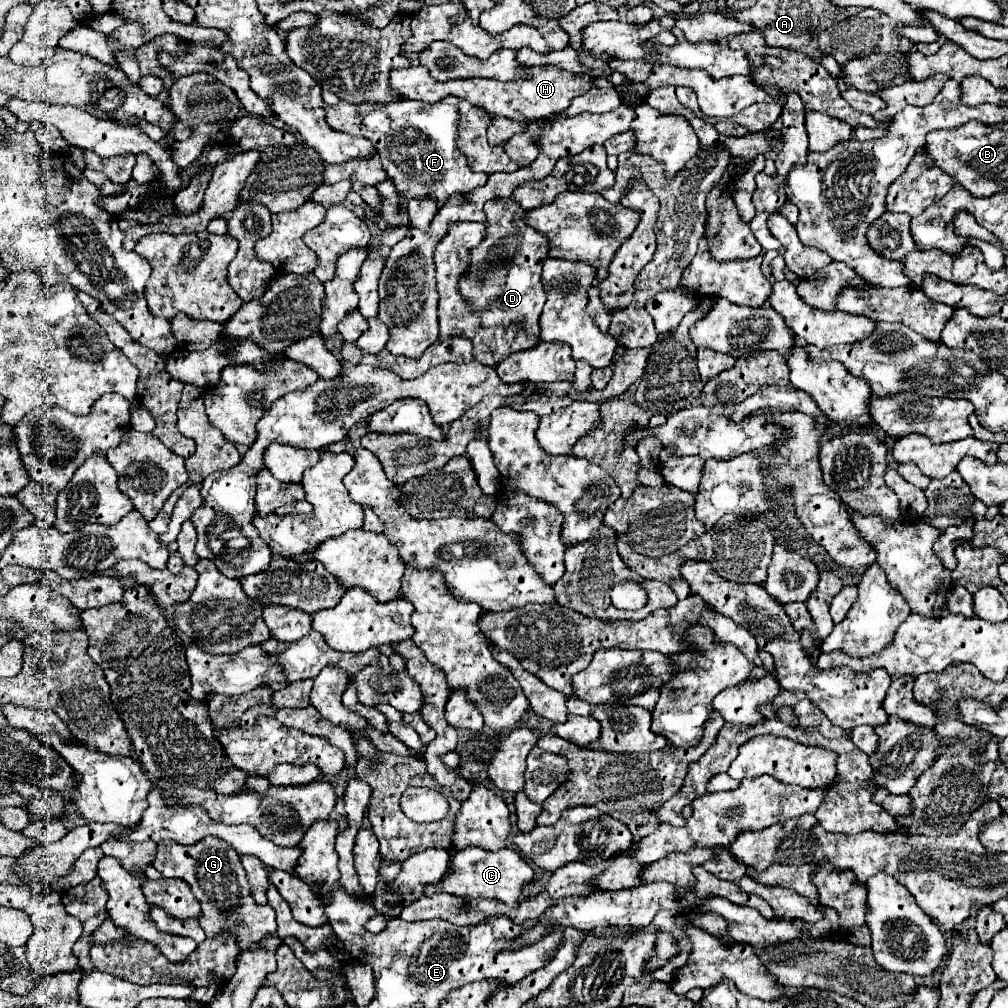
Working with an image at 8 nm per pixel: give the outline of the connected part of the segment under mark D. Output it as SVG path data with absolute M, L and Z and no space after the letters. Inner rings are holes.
M510 198L488 200L488 204L484 204L484 210L486 210L486 236L476 248L470 250L470 266L468 272L464 272L464 276L460 276L458 280L458 292L462 294L470 312L480 318L482 328L490 326L508 328L510 324L520 324L520 328L524 328L528 336L540 338L538 318L546 302L546 292L540 284L540 272L544 260L548 258L548 240L540 232L534 232L530 226L526 226L524 210Z

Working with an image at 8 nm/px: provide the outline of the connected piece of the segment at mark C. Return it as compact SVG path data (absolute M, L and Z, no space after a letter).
M464 848L450 856L450 864L448 864L448 872L444 874L444 880L440 880L440 884L426 886L424 894L432 896L438 892L448 892L464 898L488 898L488 900L500 900L510 908L516 908L520 900L520 888L522 884L530 882L532 876L534 872L526 864L526 860L510 848L504 848L500 852L484 852L482 848Z

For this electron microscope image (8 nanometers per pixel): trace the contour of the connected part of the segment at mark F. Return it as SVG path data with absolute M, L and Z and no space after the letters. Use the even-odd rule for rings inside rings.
M454 96L448 100L438 100L436 104L424 104L418 100L400 100L392 104L350 104L338 102L336 106L326 106L326 122L340 132L352 136L368 138L382 160L386 174L396 184L400 196L424 198L432 196L442 208L452 196L466 196L476 188L484 186L488 174L472 172L464 160L464 154L456 148L458 136L458 104Z

